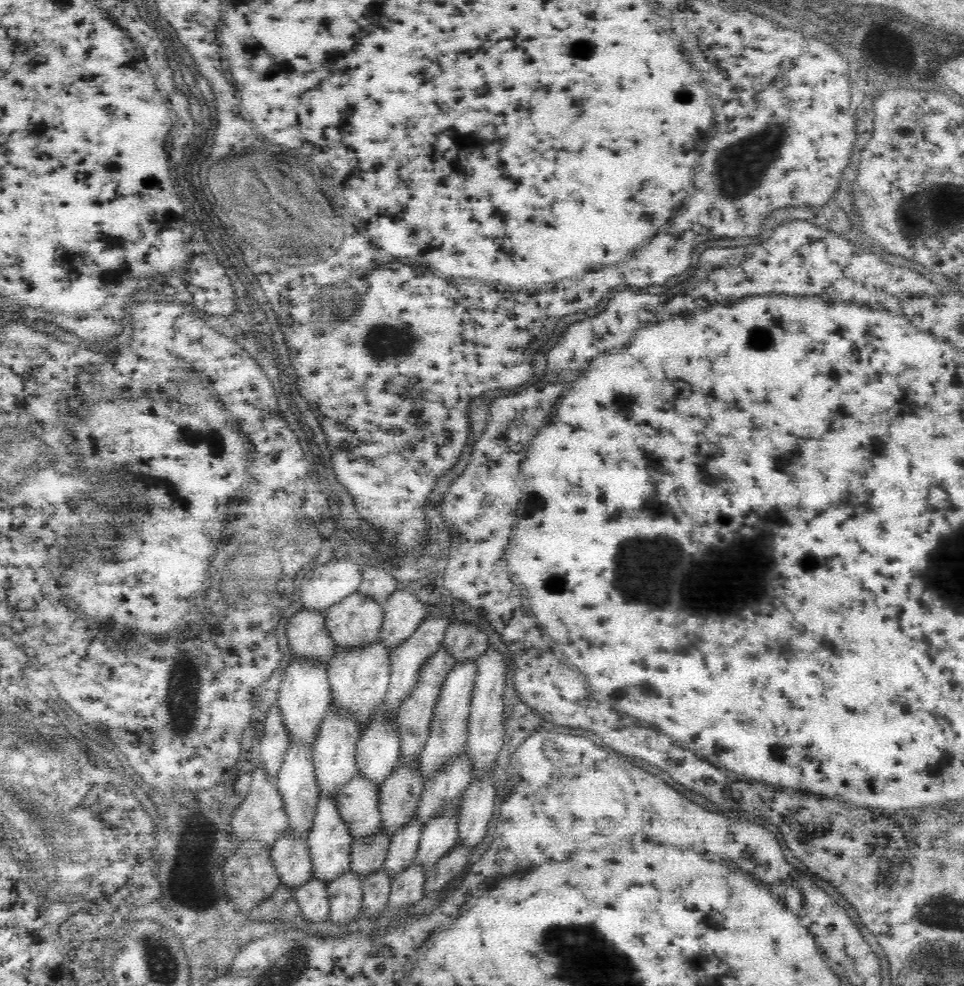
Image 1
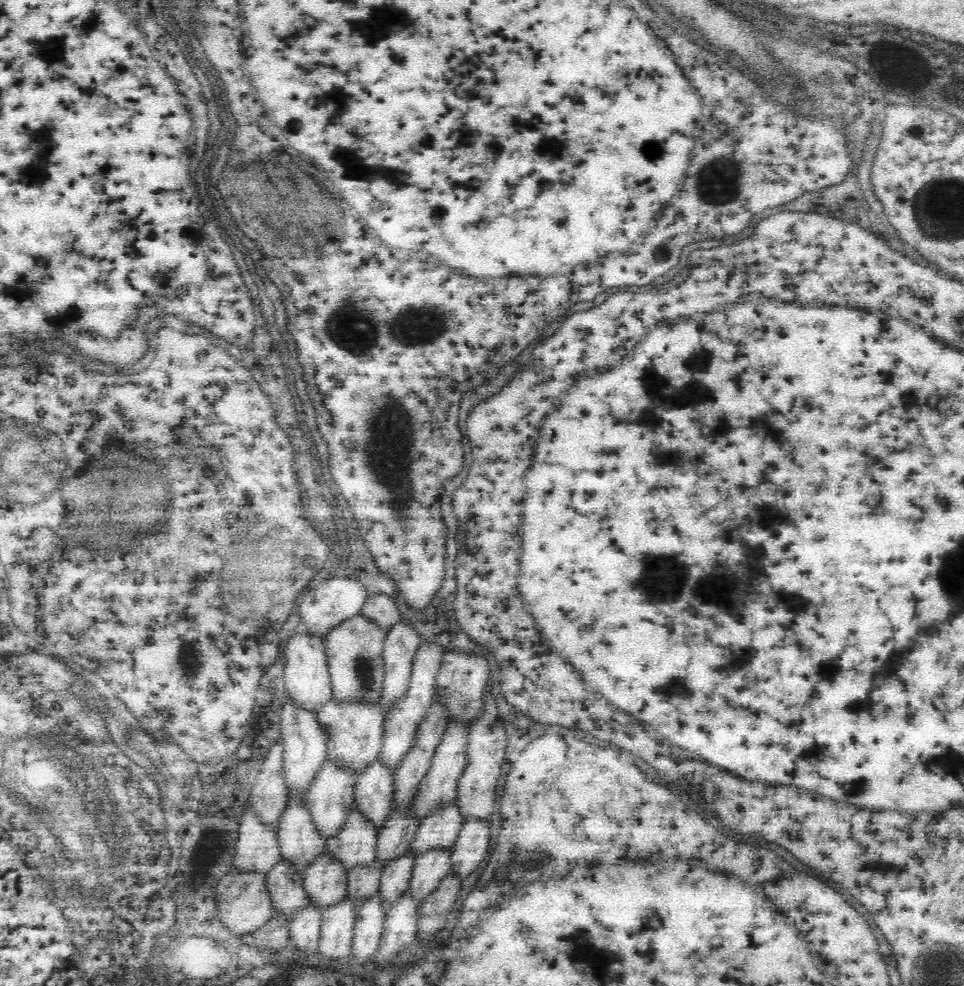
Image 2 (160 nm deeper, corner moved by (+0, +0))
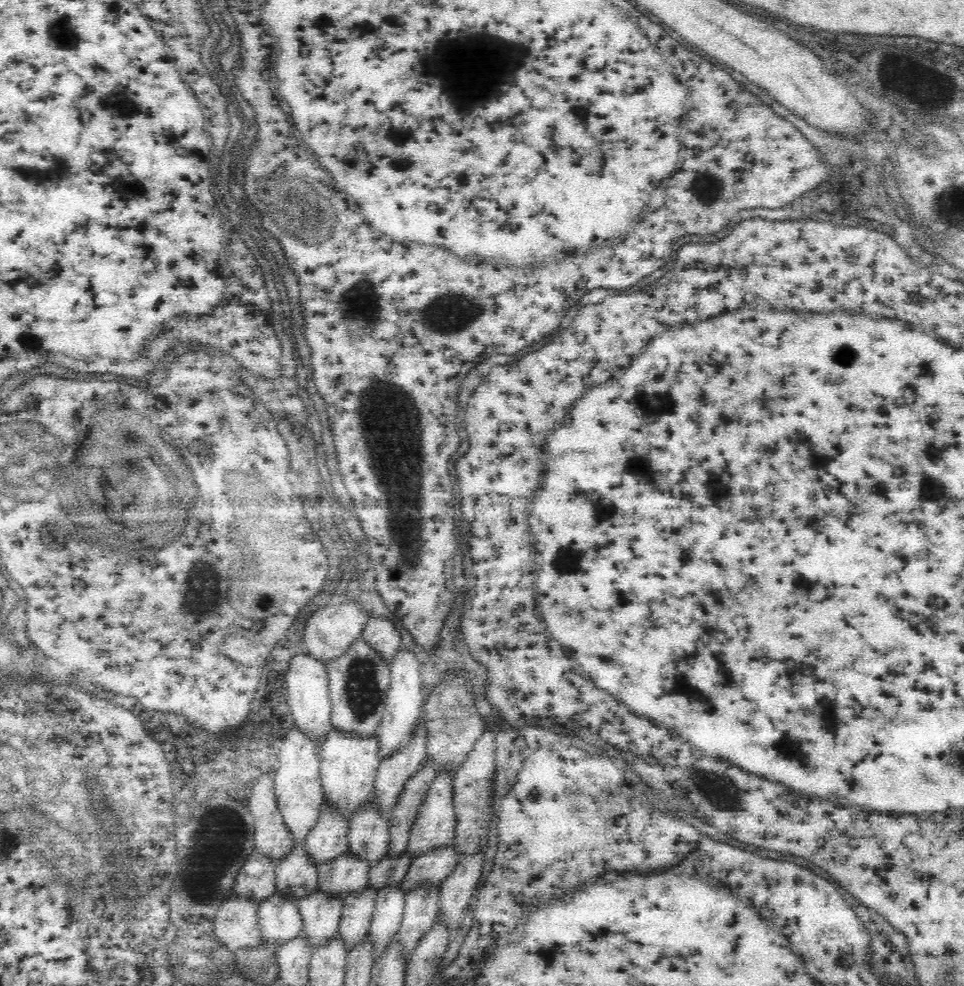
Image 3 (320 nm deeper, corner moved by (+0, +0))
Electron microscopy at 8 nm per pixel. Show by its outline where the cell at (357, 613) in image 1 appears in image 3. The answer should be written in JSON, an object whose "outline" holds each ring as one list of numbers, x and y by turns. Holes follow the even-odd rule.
{"outline":[[362,637,349,647,350,650,329,662,325,668,331,700,331,725,344,733,369,739,375,736,386,710,385,697,389,691,391,672,388,663]]}

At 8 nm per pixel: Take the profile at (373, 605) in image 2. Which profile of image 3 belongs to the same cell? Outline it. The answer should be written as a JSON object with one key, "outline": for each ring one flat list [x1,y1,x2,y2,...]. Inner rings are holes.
{"outline":[[369,617,361,637,390,666,395,654,402,649,400,631,391,618]]}

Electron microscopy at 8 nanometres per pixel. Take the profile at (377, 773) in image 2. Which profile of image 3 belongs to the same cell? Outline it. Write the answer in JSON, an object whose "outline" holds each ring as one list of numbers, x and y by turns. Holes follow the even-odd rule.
{"outline":[[368,801,347,825,347,852,364,861,368,870,386,857,389,822,376,811,374,801]]}

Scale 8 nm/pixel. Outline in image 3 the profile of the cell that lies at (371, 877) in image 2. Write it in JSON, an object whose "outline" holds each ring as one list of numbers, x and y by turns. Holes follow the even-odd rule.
{"outline":[[368,886,359,893,352,893,343,898,337,934,342,939,346,954,366,939,375,902,374,889]]}

